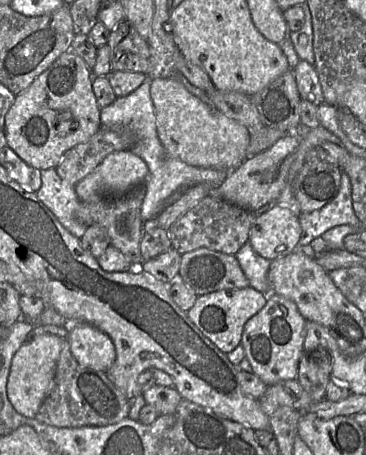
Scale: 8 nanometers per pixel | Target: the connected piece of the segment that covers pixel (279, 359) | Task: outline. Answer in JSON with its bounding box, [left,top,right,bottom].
[241,294,307,386]

